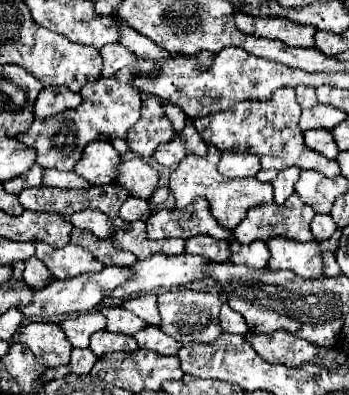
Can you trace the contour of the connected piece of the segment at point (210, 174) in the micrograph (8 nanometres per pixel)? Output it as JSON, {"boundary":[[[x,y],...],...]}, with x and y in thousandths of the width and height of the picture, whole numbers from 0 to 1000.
{"boundary":[[[593,359],[593,390],[587,395],[542,390],[507,420],[507,430],[484,451],[484,476],[501,496],[501,532],[530,532],[564,501],[587,501],[599,511],[599,537],[610,542],[610,552],[639,577],[668,582],[702,552],[713,527],[782,511],[782,476],[777,476],[777,466],[754,466],[736,451],[679,451],[679,456],[639,451],[622,430],[628,405],[633,405],[633,385],[605,359]]]}

